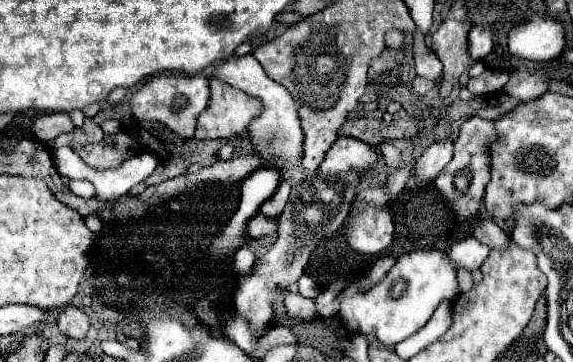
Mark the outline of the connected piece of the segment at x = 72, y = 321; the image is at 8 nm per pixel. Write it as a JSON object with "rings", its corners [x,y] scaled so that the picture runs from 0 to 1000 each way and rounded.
{"rings":[[[115,845],[112,862],[105,867],[98,901],[108,923],[122,928],[122,934],[147,934],[154,906],[157,906],[157,884],[154,884],[154,867],[136,851],[136,845]]]}

